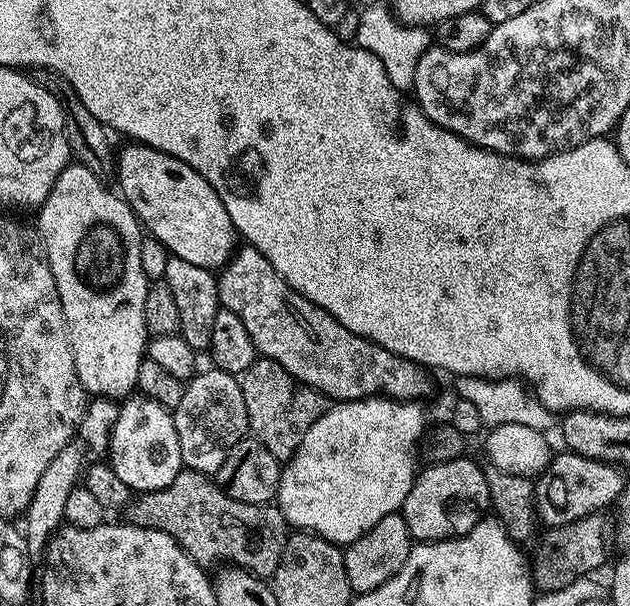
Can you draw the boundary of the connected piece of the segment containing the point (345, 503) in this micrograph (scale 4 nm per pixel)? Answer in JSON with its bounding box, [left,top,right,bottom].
[277,396,423,548]

